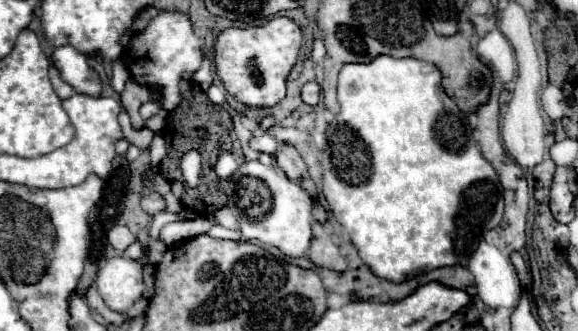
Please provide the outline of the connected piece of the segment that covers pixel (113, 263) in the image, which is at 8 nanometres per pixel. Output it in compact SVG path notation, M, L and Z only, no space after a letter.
M113 257L101 265L97 273L97 289L103 301L119 313L127 313L131 305L143 297L143 259L129 257Z

